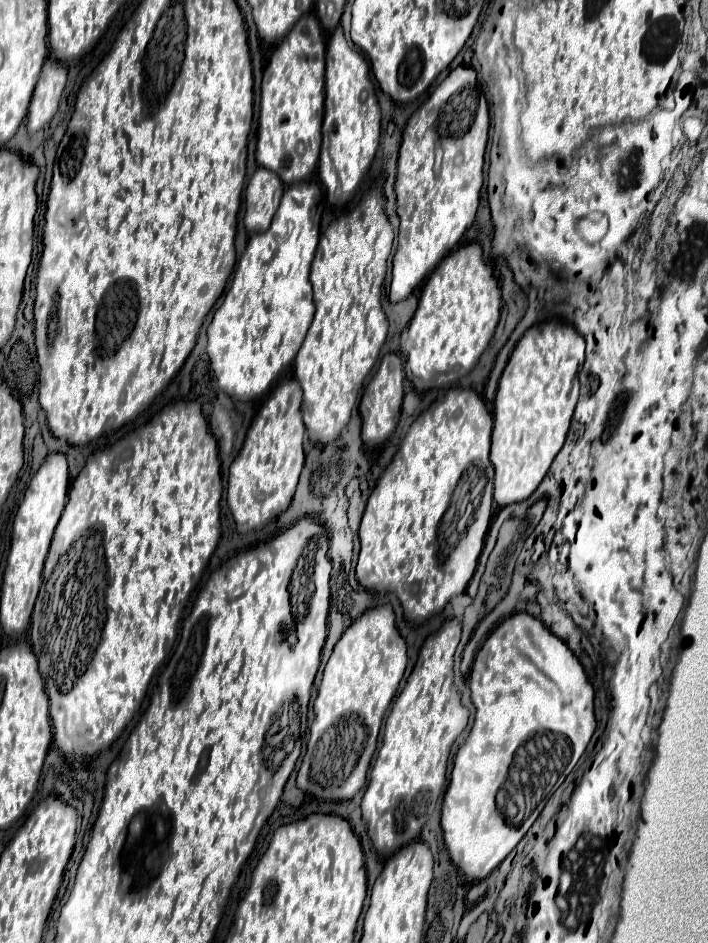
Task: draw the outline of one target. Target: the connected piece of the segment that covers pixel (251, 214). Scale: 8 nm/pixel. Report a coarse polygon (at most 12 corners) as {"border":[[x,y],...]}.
{"border":[[256,169],[244,193],[244,225],[266,231],[284,185],[278,175]]}

